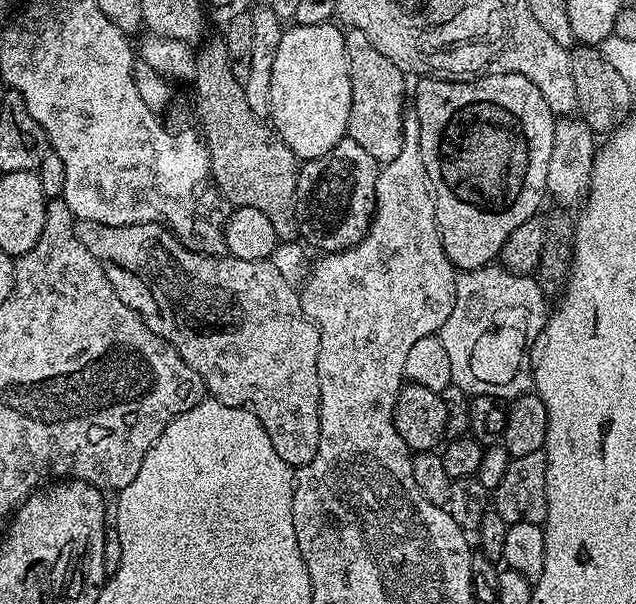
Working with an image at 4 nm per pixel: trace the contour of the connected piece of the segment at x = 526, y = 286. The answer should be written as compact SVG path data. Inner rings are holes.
M489 265L480 267L477 271L463 272L456 281L456 300L454 301L454 309L450 309L450 317L446 317L446 321L440 326L438 332L438 337L442 341L444 348L446 348L446 353L450 356L450 373L452 374L454 386L465 391L469 397L488 395L492 399L501 401L513 401L519 398L520 395L531 392L533 390L532 361L534 358L534 348L536 339L540 336L541 331L544 330L546 322L544 302L546 302L545 293L532 275L515 275L512 271L507 271L503 265Z

